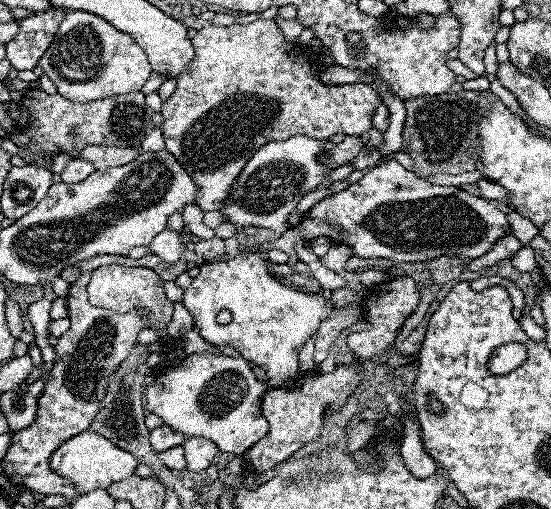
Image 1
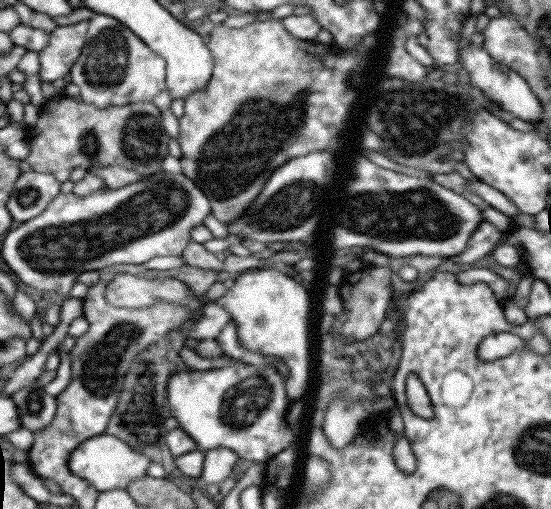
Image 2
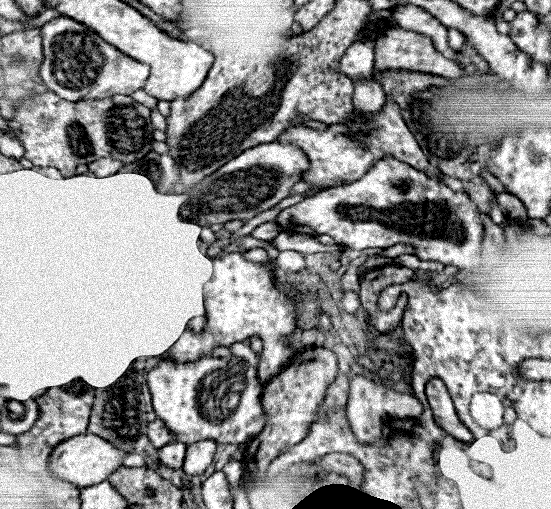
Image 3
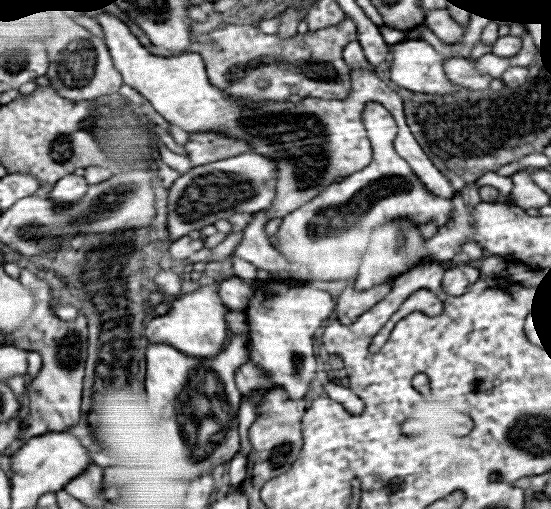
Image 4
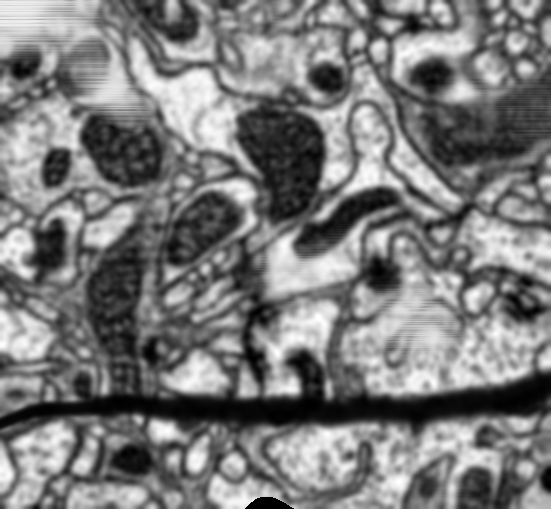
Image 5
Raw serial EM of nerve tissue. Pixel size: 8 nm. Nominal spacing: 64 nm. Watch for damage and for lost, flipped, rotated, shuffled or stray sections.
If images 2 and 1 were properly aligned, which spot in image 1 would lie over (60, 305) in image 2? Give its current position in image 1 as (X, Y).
(46, 303)

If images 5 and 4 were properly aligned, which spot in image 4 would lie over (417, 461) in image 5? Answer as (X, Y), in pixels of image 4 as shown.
(418, 495)

